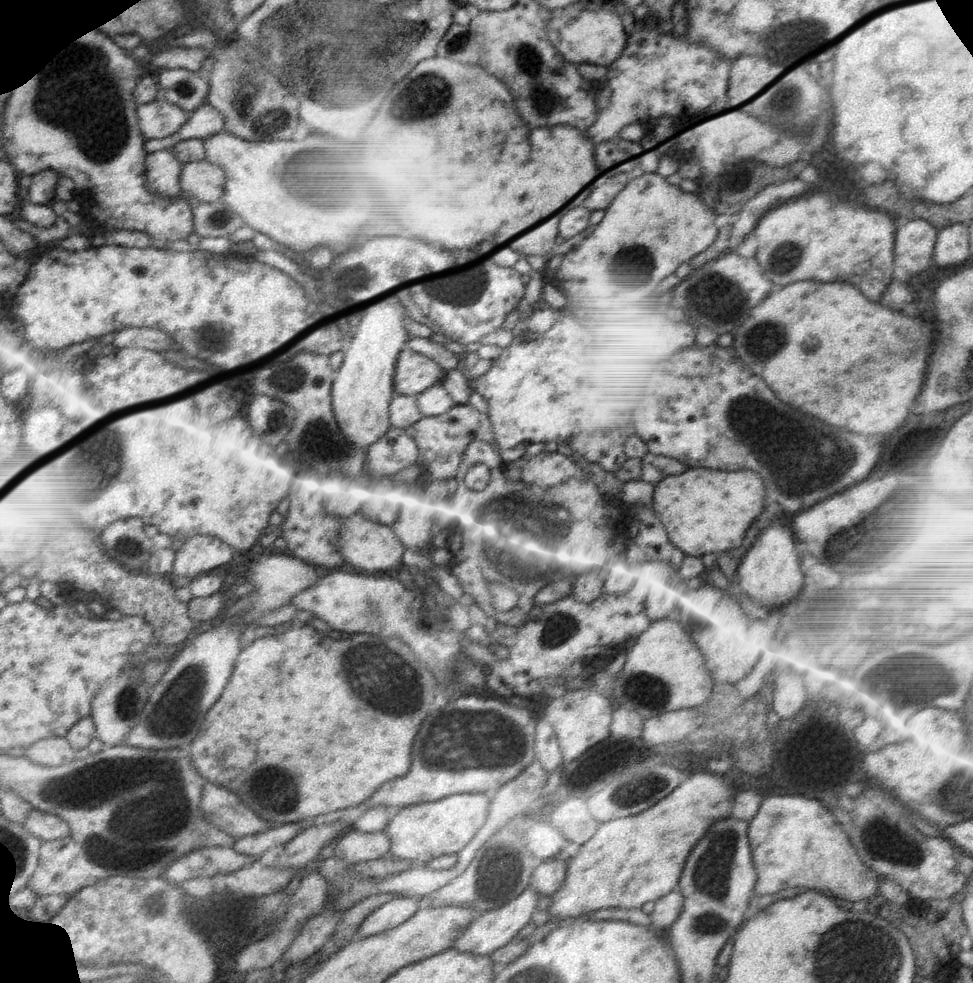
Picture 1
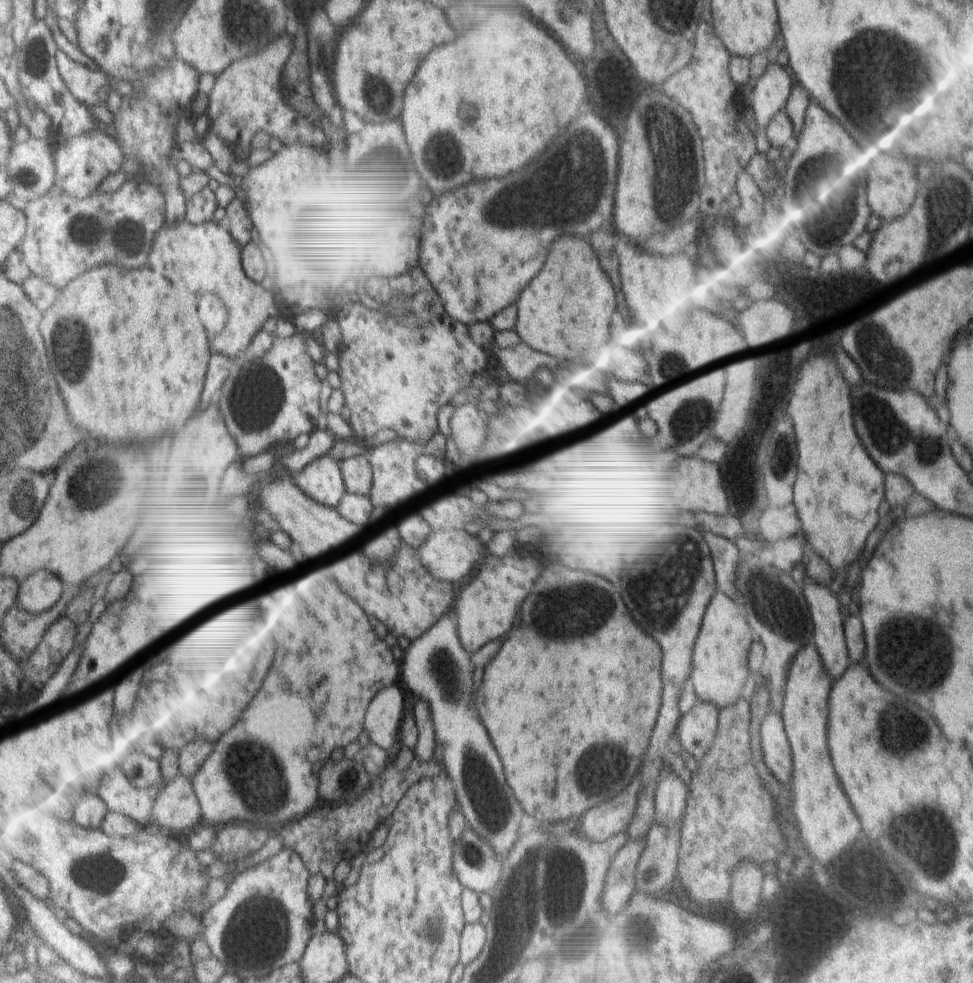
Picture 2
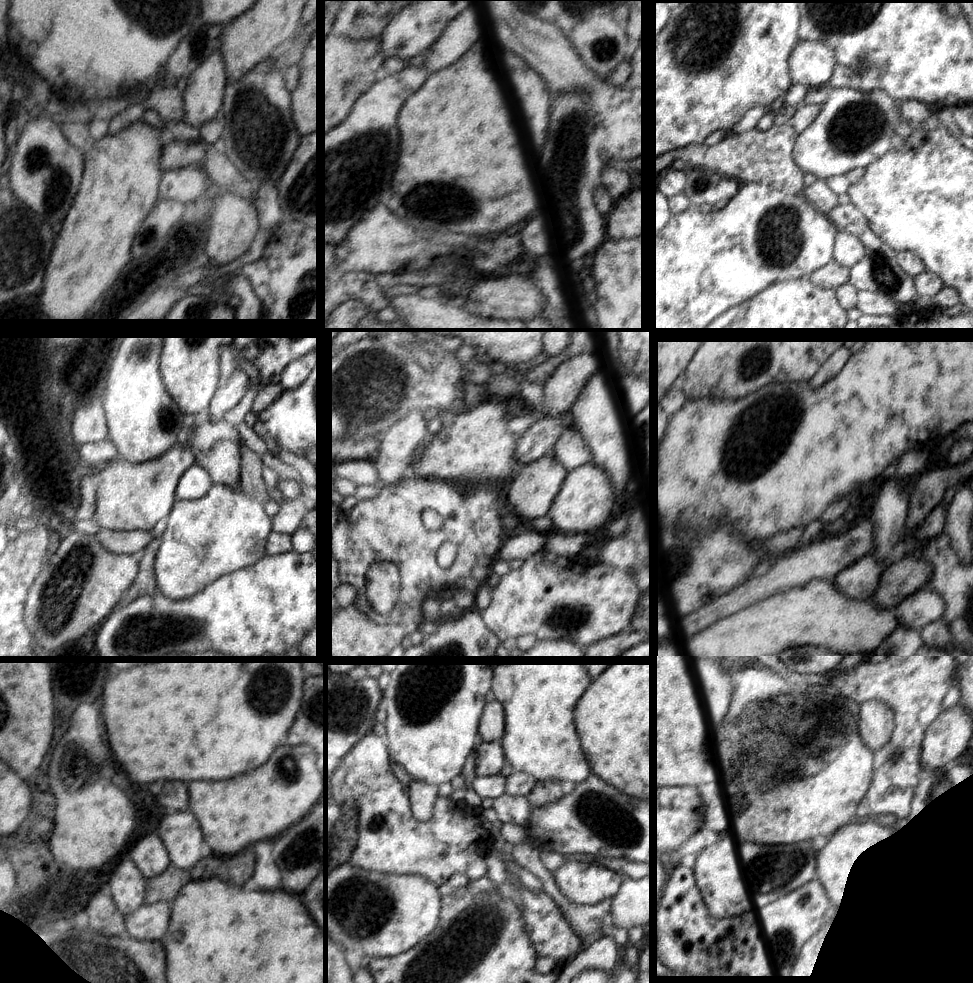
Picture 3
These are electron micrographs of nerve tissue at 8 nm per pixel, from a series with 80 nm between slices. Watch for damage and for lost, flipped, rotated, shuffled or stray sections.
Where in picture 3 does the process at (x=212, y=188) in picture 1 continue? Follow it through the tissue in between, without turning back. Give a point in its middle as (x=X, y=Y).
(x=859, y=579)

